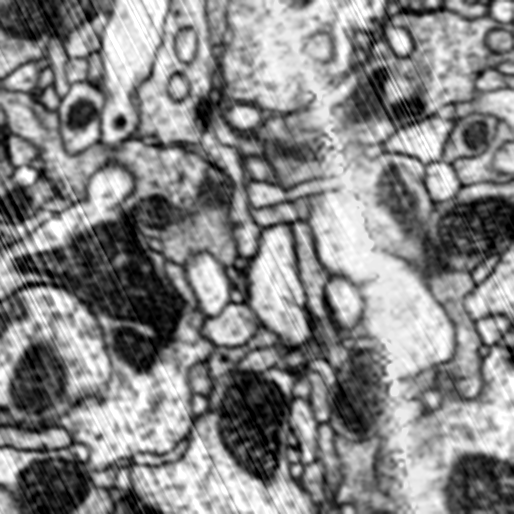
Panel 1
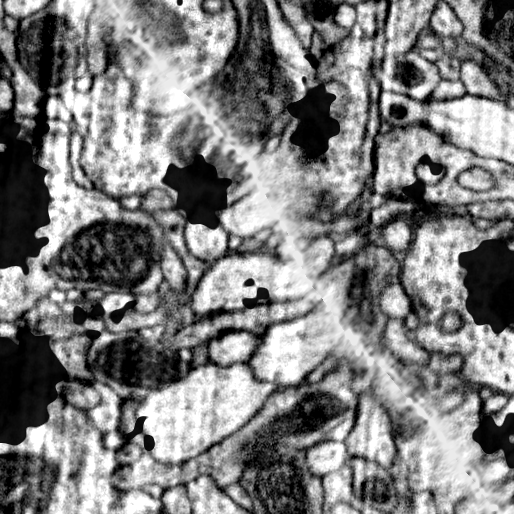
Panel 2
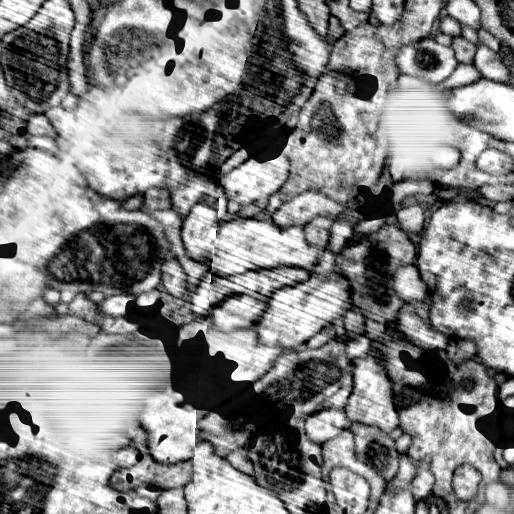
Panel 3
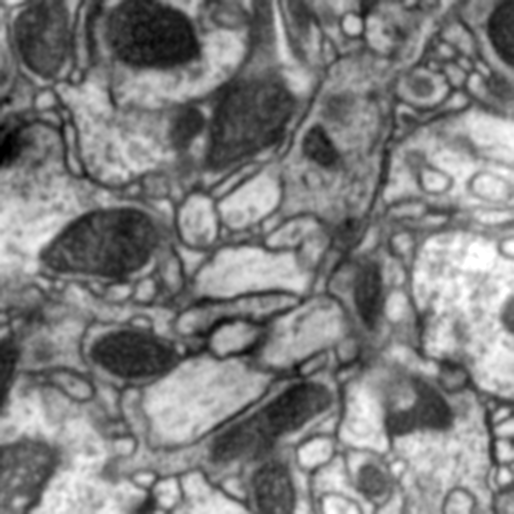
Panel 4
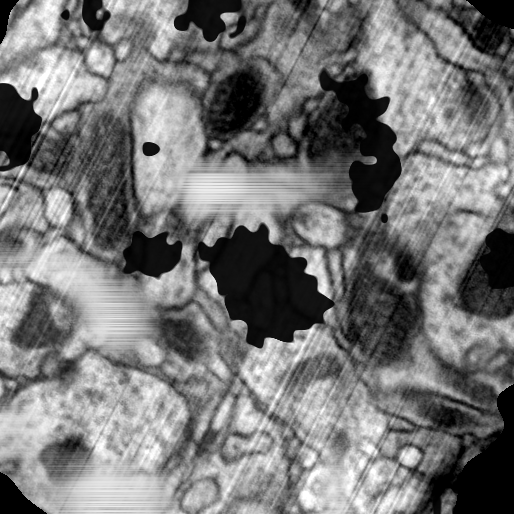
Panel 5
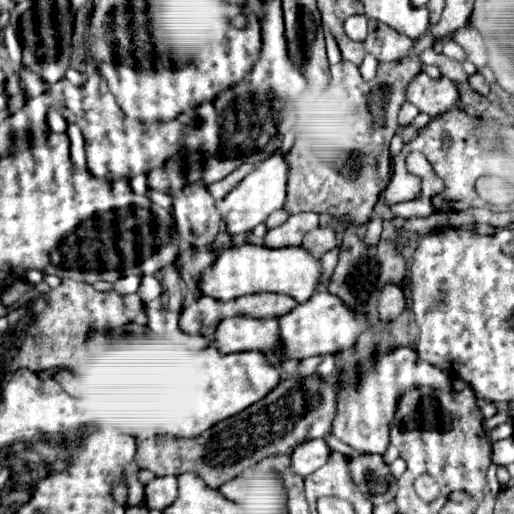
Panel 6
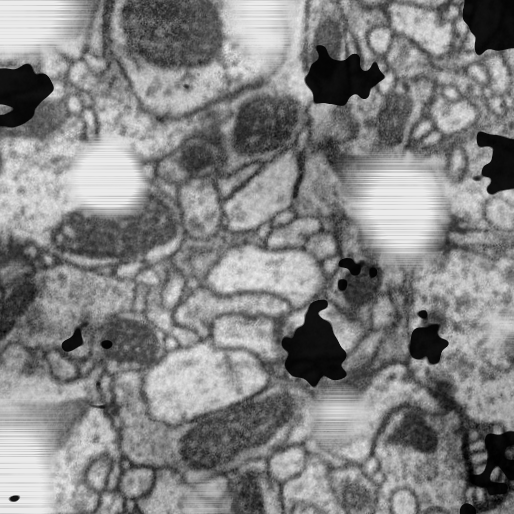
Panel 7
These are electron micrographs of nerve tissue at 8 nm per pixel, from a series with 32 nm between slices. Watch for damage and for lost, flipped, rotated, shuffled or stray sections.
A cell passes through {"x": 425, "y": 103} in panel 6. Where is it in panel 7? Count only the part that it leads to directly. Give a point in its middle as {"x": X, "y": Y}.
{"x": 451, "y": 118}

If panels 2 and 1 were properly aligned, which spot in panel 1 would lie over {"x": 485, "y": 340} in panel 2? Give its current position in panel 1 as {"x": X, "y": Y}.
{"x": 339, "y": 11}

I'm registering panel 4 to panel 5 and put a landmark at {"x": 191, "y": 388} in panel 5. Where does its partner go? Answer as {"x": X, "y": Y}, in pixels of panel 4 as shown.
{"x": 403, "y": 248}

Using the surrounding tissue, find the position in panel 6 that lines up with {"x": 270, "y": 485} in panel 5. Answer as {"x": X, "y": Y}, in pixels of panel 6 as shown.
{"x": 449, "y": 133}

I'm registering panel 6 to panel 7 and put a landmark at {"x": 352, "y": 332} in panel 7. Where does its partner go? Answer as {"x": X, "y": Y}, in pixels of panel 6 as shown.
{"x": 359, "y": 322}

